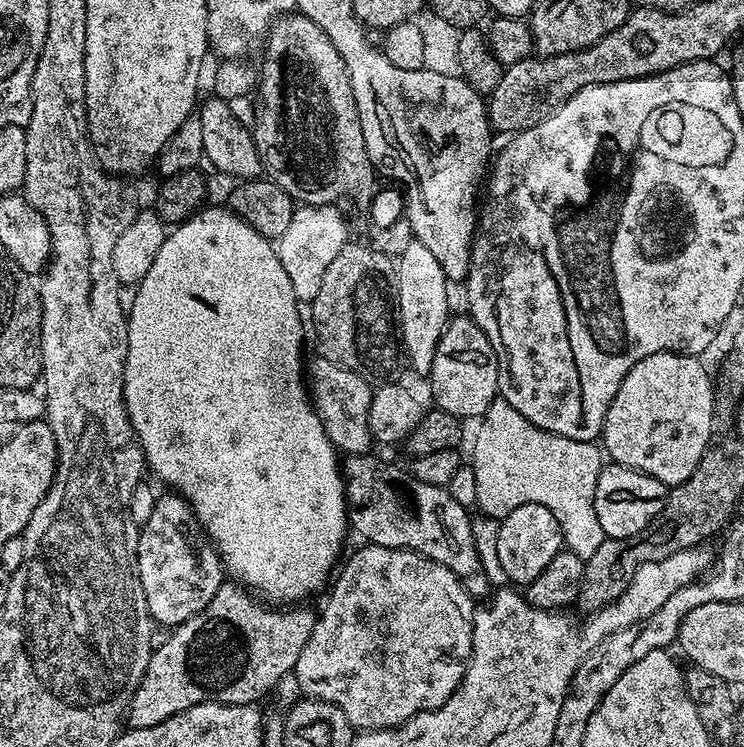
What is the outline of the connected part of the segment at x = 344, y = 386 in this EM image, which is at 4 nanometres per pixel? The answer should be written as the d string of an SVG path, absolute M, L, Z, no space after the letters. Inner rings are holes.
M321 356L309 361L306 376L312 402L323 422L324 433L330 438L337 451L345 455L367 455L373 447L374 441L370 434L369 410L373 385L354 374L353 371L340 368Z

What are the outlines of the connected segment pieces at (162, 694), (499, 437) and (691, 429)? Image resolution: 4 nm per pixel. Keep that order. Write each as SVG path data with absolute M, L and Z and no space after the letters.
M235 583L220 585L218 594L194 618L175 625L172 637L165 644L155 645L146 674L128 707L128 728L158 726L182 710L199 704L256 704L264 695L271 693L286 674L296 671L296 663L316 625L317 613L308 606L288 606L281 610L265 606L249 589Z
M499 398L488 407L484 416L479 417L478 424L480 429L472 444L470 467L478 482L475 507L488 516L477 515L473 519L476 545L481 550L494 550L498 546L500 529L497 518L508 516L510 510L518 510L518 506L537 504L546 506L546 510L558 518L567 551L588 560L606 539L594 510L594 490L602 467L601 449L591 440L562 438L542 430Z
M659 352L642 358L622 378L602 433L602 448L611 463L650 474L669 486L686 482L698 470L698 462L713 443L712 415L718 412L713 377L708 377L700 362L678 352Z

